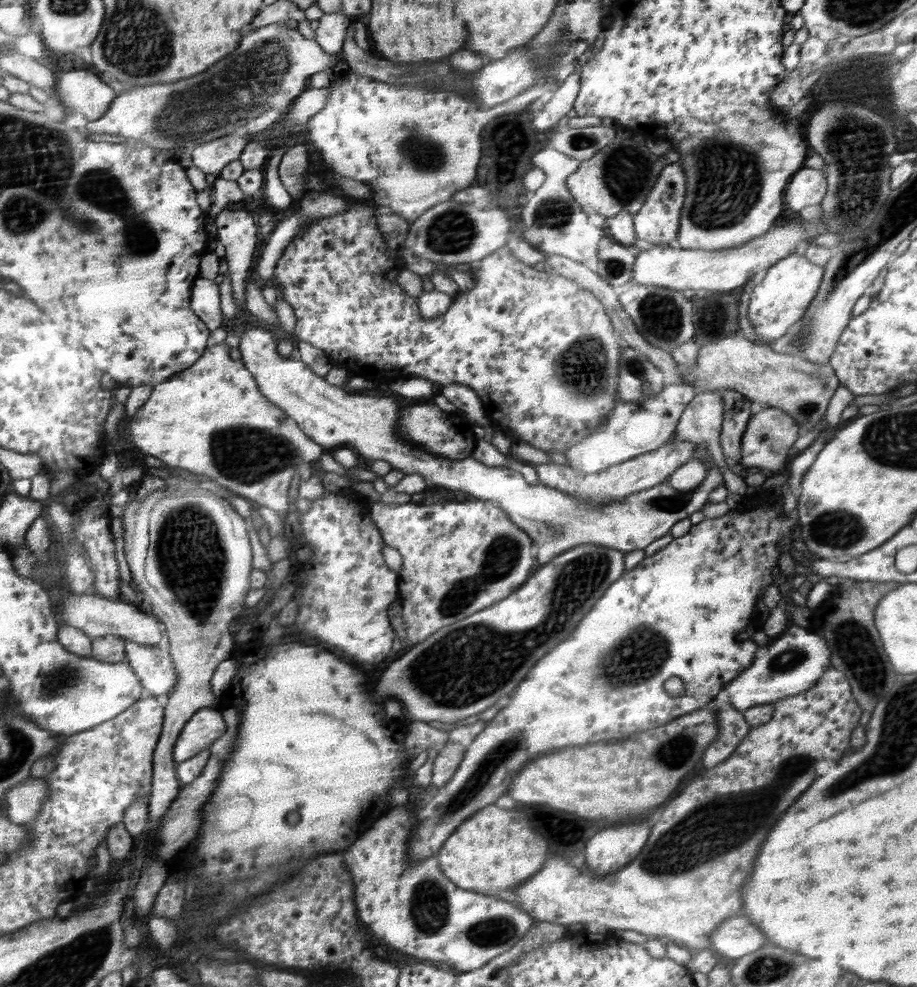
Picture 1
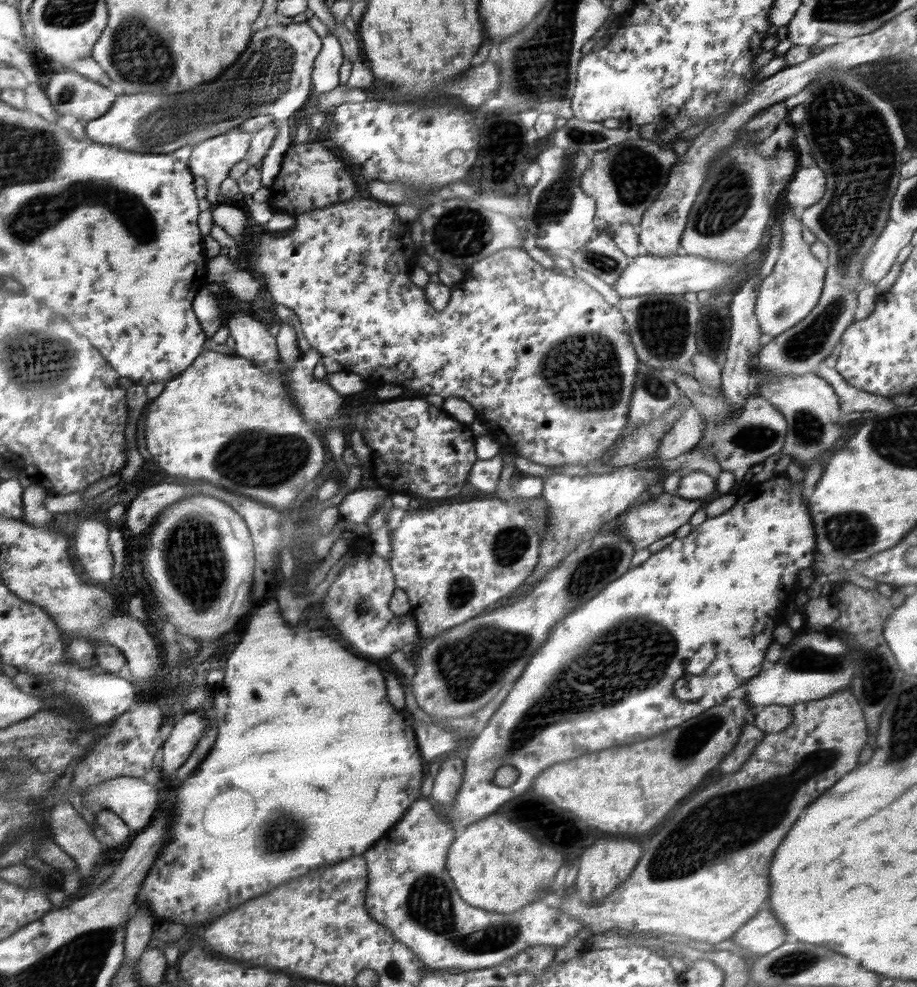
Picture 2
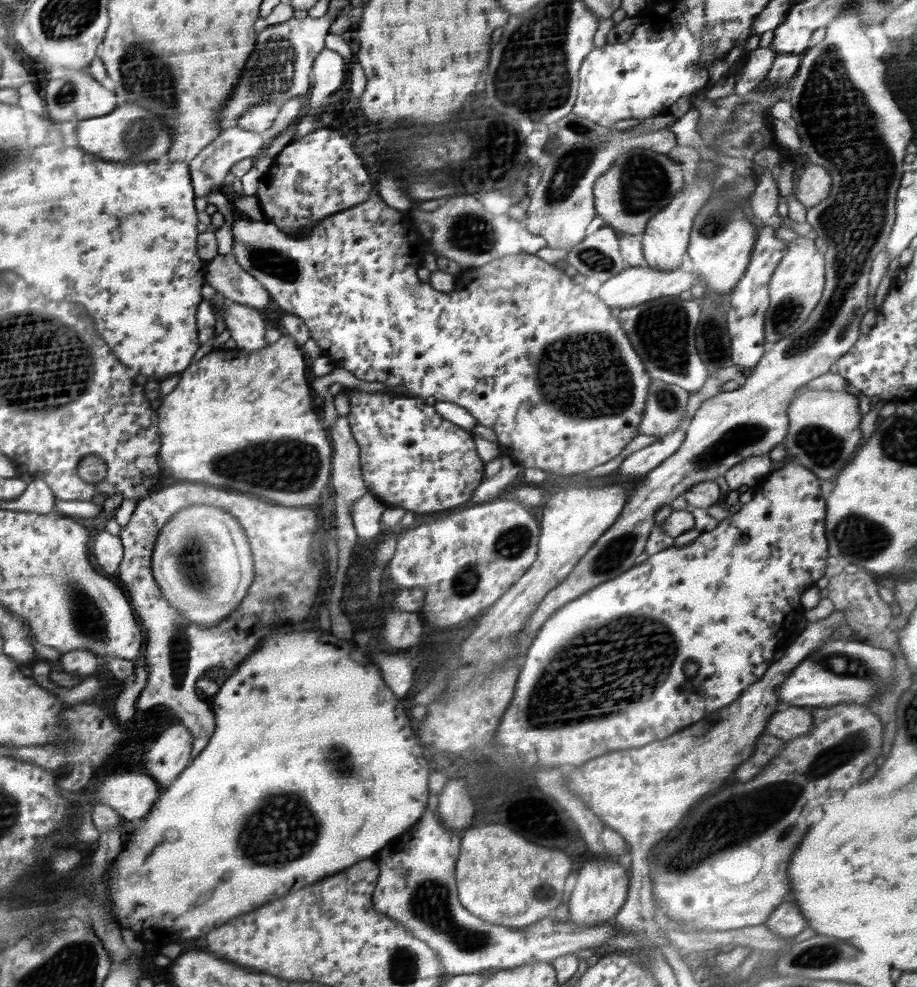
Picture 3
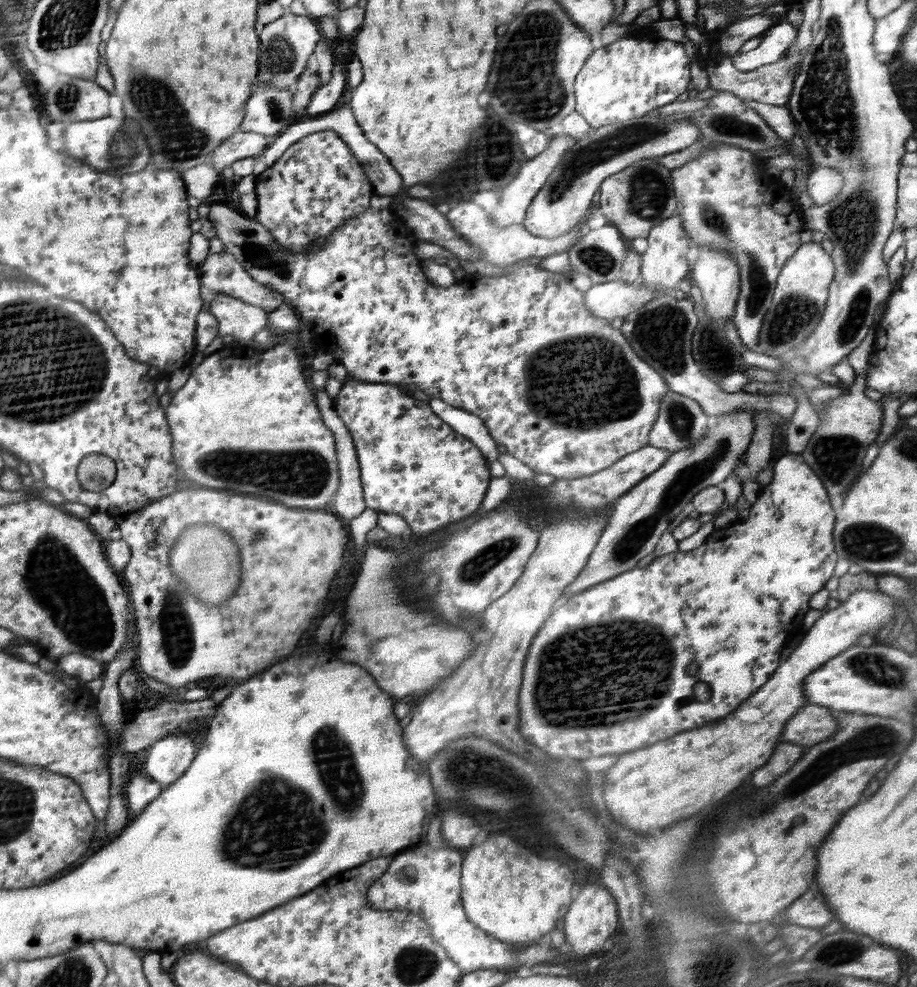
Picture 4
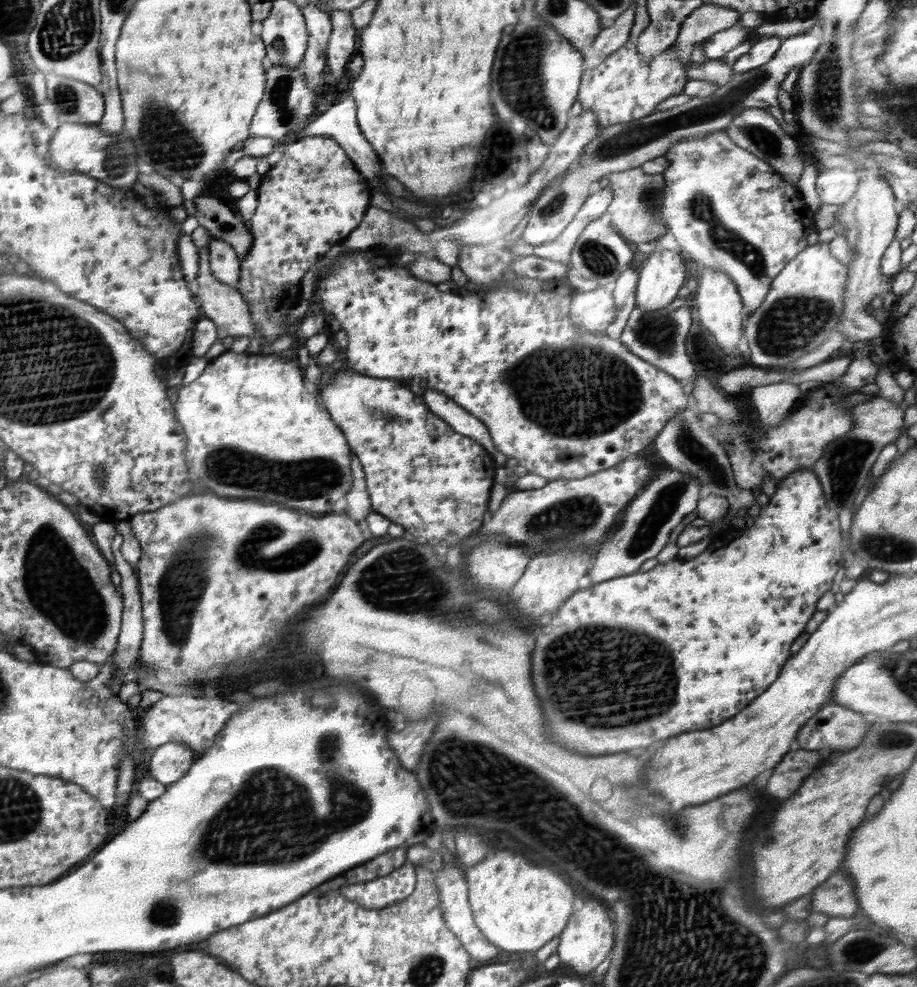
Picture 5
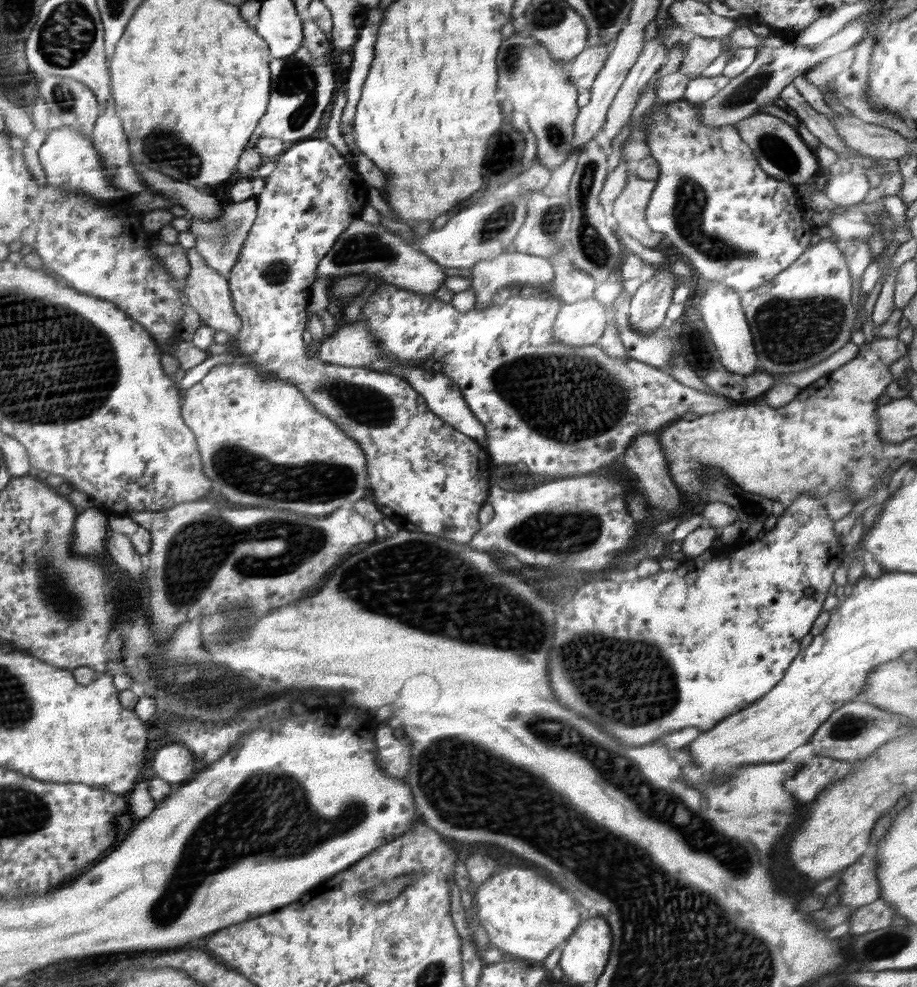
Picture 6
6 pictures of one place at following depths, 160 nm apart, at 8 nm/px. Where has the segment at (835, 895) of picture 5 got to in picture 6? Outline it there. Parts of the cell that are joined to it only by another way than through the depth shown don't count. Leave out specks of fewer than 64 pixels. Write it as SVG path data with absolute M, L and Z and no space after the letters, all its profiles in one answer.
M862 856L854 868L846 868L840 880L840 905L848 905L857 909L870 902L874 902L880 896L878 878L876 878L876 866L878 862L872 856Z

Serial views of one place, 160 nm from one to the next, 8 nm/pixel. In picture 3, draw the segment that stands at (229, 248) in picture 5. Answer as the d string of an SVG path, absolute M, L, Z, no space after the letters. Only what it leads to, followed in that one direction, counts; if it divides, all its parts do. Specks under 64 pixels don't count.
M234 252L209 262L208 283L236 303L260 310L270 304L272 296L265 285L242 268Z

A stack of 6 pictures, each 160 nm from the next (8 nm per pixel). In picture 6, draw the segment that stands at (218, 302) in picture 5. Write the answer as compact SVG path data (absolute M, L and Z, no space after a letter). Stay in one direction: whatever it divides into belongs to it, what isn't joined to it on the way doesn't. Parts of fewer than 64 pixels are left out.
M196 247L190 249L188 254L192 263L192 272L186 278L187 287L185 292L189 298L190 305L200 314L203 324L212 326L212 328L216 328L218 331L227 333L230 336L239 335L242 332L242 317L235 307L229 277L212 268Z

